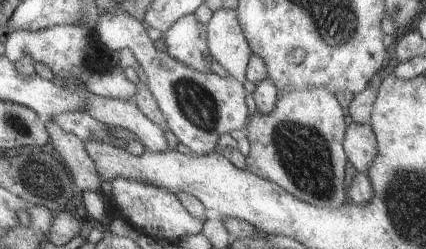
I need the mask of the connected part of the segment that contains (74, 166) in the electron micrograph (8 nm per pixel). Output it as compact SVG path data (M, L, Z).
M48 120L55 154L58 153L62 163L83 190L95 190L101 187L101 177L96 171L94 160L87 154L85 143L72 132L60 127L54 120Z

